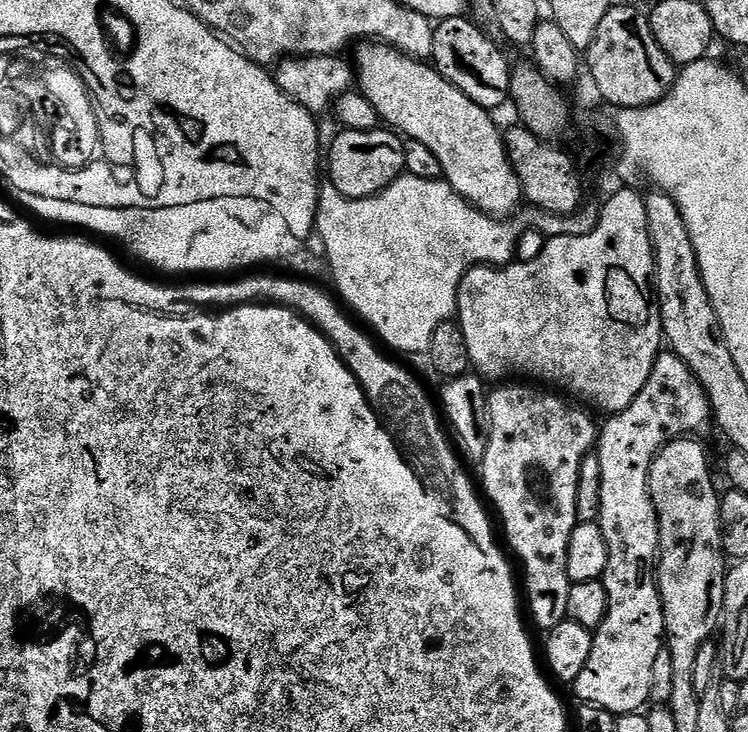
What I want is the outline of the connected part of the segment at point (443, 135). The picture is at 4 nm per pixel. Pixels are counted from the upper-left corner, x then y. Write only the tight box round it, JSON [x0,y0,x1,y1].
[354,44,522,216]

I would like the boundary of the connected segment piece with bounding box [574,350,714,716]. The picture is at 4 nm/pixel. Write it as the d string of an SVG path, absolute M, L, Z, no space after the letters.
M671 350L661 351L660 357L654 362L654 370L650 370L650 378L646 378L646 386L642 386L638 398L634 398L634 402L630 402L626 410L609 415L605 420L608 421L599 429L594 455L599 458L602 466L602 506L598 523L602 534L606 534L606 546L610 546L610 562L606 562L603 579L608 609L602 626L595 630L590 659L586 662L586 670L578 674L574 691L577 701L593 704L616 716L624 716L628 712L641 711L651 701L650 677L654 671L654 662L662 651L662 641L665 639L662 598L656 585L660 527L648 489L650 466L656 461L656 455L669 442L695 437L700 434L696 432L704 432L708 427L711 429L714 421L710 402L692 368L686 366L686 362L682 362L682 358L678 358Z

